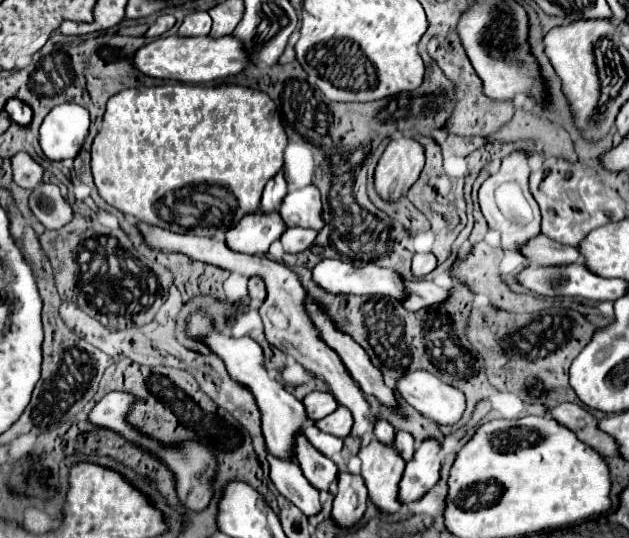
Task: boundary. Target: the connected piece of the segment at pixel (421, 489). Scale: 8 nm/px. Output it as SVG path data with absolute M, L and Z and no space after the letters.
M428 437L418 445L414 459L406 463L406 471L400 481L402 503L414 501L434 487L434 483L440 477L438 453L440 453L440 441L436 437Z

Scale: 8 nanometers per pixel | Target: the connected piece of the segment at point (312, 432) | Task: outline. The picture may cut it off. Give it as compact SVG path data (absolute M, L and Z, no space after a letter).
M310 425L308 429L304 429L304 435L326 457L334 457L342 449L342 439L336 439L334 435L328 435L328 433L320 431L316 425Z

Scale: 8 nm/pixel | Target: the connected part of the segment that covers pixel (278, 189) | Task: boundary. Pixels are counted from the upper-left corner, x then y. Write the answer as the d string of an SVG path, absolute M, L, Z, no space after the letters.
M280 171L276 177L272 177L268 181L268 185L264 187L264 195L262 195L262 213L272 213L272 211L278 211L284 197L288 195L286 191L286 179L284 179L284 173Z

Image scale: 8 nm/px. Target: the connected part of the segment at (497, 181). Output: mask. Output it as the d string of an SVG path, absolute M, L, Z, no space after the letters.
M516 151L516 153L508 155L506 159L502 159L500 171L490 175L478 191L482 213L484 213L490 229L500 233L500 247L504 251L520 253L528 241L532 241L536 235L540 235L542 215L540 215L540 207L536 203L536 199L530 193L528 181L530 181L528 157L522 151Z

